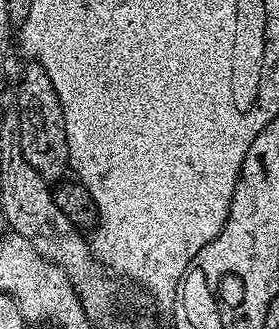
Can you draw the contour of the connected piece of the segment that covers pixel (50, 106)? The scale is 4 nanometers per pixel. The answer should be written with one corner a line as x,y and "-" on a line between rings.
30,63
23,71
22,82
18,85
18,109
22,112
22,118
16,124
16,140
28,167
35,168
45,181
57,183
63,180
70,169
64,111
60,107
56,87
52,87
52,79
48,79
42,65

